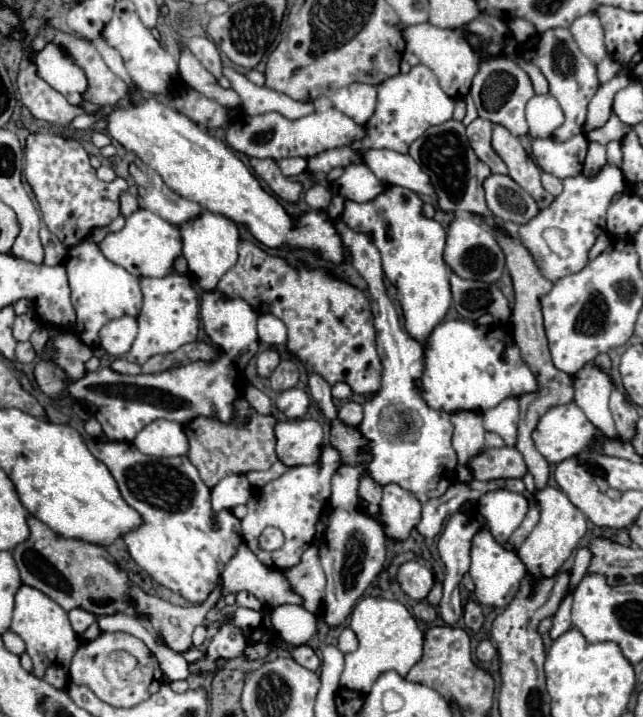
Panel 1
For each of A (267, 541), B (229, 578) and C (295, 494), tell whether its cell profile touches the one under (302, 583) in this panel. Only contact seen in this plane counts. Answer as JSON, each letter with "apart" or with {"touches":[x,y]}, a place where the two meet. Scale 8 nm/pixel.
{"A":"apart","B":{"touches":[292,588]},"C":{"touches":[296,563]}}

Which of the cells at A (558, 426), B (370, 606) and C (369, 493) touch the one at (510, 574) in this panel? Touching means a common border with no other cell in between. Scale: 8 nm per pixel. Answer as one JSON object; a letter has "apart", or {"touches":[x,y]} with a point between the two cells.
{"A":"apart","B":"apart","C":"apart"}

